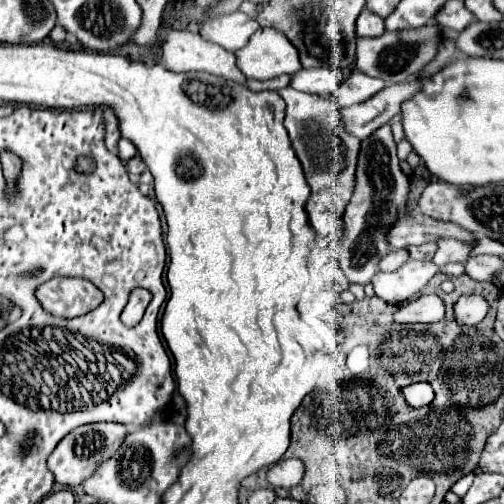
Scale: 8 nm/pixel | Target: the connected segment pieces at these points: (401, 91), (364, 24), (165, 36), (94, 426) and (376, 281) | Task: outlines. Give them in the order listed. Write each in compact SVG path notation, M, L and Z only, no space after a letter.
M418 79L390 85L390 87L384 87L380 93L376 93L372 99L342 109L346 131L356 135L358 139L370 137L378 127L388 123L388 117L394 117L396 113L400 113L400 105L408 101L414 95L414 91L422 89L422 85L424 81L418 81Z
M364 9L356 21L358 37L380 37L384 33L384 19Z
M162 21L162 29L160 29L160 37L162 37L162 59L166 69L176 71L176 73L186 73L186 71L206 71L206 73L220 73L218 77L224 79L232 79L236 83L246 83L246 77L242 77L240 69L236 67L236 57L234 53L228 53L226 49L202 39L198 33L192 33L188 29L178 29L178 27L170 27L168 21Z
M90 423L90 425L82 425L78 429L74 429L72 433L68 433L68 437L64 437L58 447L50 453L48 457L48 469L54 473L56 483L60 485L80 485L86 477L90 477L98 465L102 465L104 461L108 461L118 447L122 445L124 437L128 435L128 427L122 423Z
M408 259L400 269L392 273L376 271L372 277L372 287L376 295L386 303L402 303L416 295L438 271L438 265L432 261Z

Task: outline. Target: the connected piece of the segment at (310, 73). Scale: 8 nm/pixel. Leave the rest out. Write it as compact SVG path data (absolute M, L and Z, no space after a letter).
M300 69L292 75L292 87L304 93L330 95L340 83L344 75L340 69Z

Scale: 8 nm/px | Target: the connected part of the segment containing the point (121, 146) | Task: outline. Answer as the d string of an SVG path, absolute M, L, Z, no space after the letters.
M120 139L120 141L118 141L118 157L120 157L122 161L132 159L132 157L134 157L134 153L136 153L134 143L130 143L128 139Z

